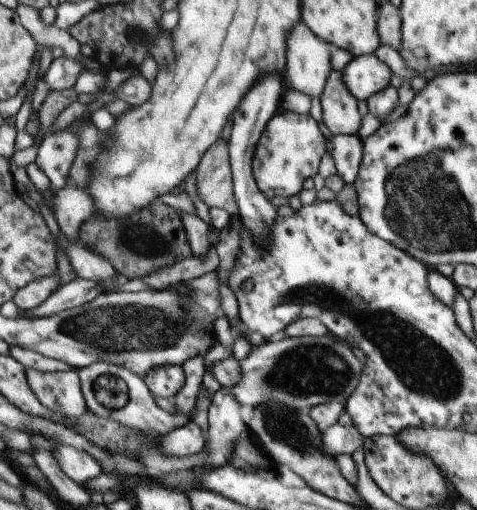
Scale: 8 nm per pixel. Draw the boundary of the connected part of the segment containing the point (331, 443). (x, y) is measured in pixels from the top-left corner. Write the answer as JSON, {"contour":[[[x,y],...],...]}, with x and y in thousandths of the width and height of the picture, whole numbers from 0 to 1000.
{"contour":[[[713,829],[671,839],[675,853],[675,886],[683,894],[702,898],[704,892],[742,888],[746,880],[761,880],[761,865],[767,857],[742,835],[721,837]]]}

